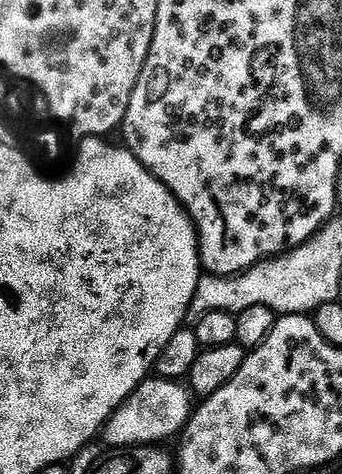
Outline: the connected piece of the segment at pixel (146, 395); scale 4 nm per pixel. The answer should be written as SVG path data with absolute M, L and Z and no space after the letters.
M149 376L110 416L104 426L102 439L108 448L135 448L159 443L159 438L179 435L194 413L194 402L189 391L179 381Z

